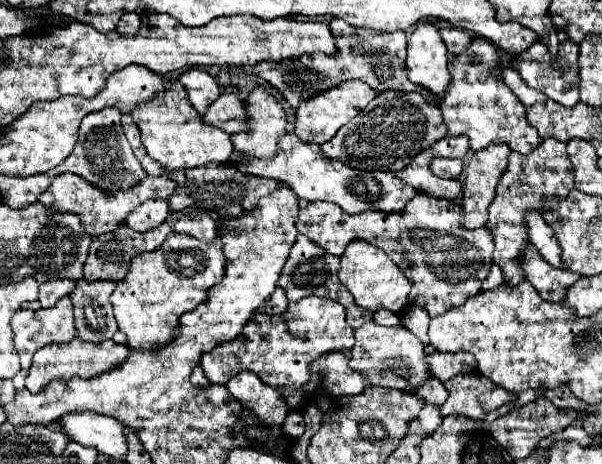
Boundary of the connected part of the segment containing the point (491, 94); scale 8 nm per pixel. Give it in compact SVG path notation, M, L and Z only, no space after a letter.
M475 37L469 51L457 55L449 63L451 83L445 89L445 95L439 103L443 111L445 125L449 129L449 135L467 135L471 139L471 149L479 151L481 147L487 147L489 143L507 143L511 149L519 153L529 153L533 147L541 143L541 137L537 135L537 129L531 127L525 119L525 109L515 99L515 95L497 79L495 75L489 75L489 67L499 65L499 55L495 47Z

